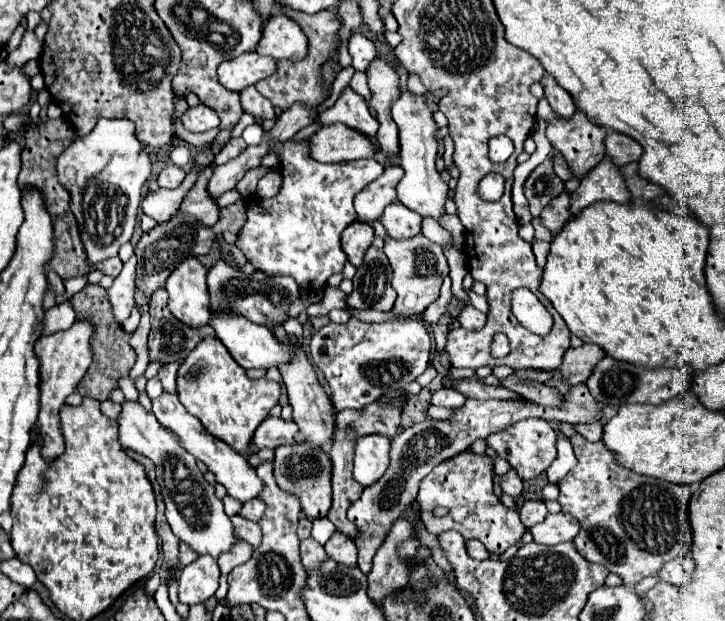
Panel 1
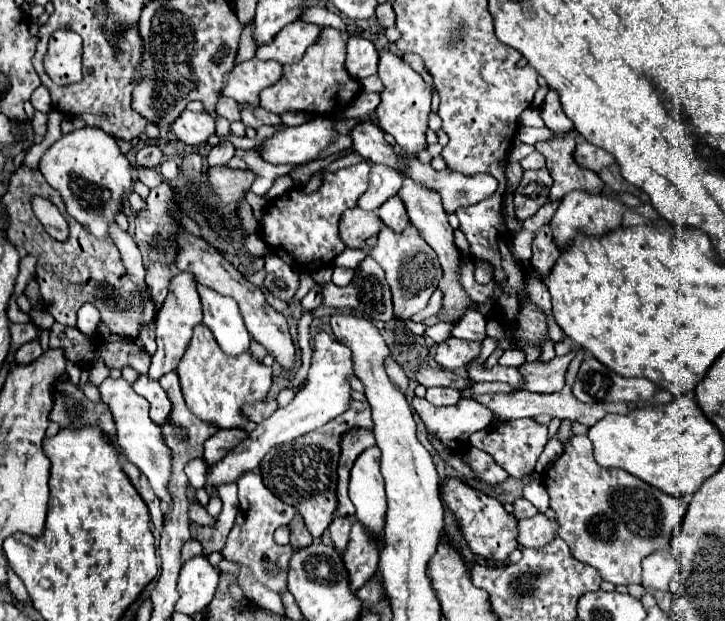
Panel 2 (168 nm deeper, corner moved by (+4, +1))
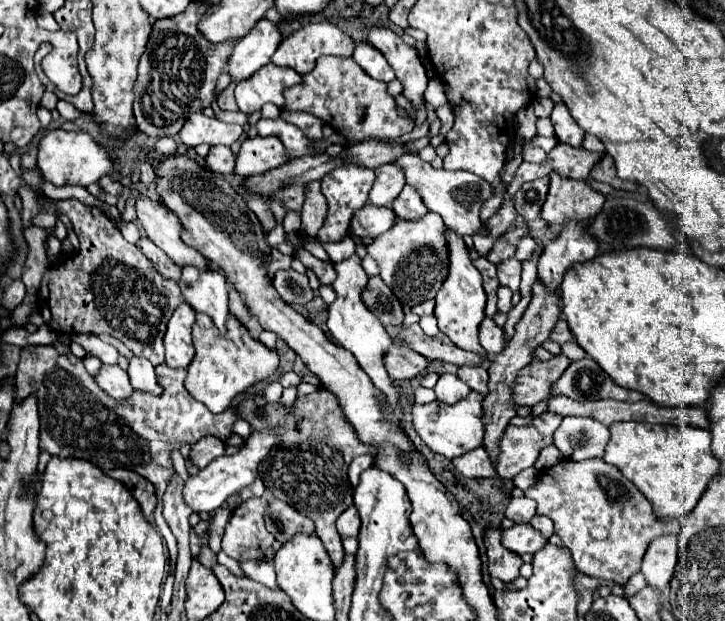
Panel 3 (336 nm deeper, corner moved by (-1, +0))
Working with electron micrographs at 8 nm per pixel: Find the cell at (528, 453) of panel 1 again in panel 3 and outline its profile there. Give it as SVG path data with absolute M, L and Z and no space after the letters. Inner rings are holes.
M543 413L535 417L531 425L515 427L507 425L501 435L501 453L497 455L497 473L503 479L513 479L523 469L531 467L541 449L553 443L553 433L561 425L561 417L553 413Z

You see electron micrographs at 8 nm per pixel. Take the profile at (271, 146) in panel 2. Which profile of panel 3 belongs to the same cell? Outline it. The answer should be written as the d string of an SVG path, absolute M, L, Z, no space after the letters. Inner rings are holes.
M253 137L243 141L239 149L235 173L239 177L259 175L281 167L291 159L293 157L289 157L289 151L285 149L285 145L281 145L279 137Z

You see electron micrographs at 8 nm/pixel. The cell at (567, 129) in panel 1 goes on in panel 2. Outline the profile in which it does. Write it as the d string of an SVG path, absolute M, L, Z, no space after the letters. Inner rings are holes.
M570 132L564 136L556 136L550 142L538 142L536 150L546 158L546 170L550 172L554 184L550 188L548 200L562 200L572 190L584 190L588 194L602 192L604 184L596 172L588 172L580 168L572 160L572 148L576 148L578 132Z

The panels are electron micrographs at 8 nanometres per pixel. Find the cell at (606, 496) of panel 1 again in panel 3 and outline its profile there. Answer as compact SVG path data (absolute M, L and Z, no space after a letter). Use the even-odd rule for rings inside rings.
M603 459L559 461L541 473L539 481L525 491L537 501L537 513L547 515L555 523L565 547L571 549L573 561L581 573L597 579L611 579L625 585L631 575L641 571L641 561L649 541L661 535L681 531L681 519L657 517L653 505L643 493L629 483L623 473Z

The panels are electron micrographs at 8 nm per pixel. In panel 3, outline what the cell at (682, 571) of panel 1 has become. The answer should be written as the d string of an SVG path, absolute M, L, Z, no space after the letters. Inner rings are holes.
M665 535L651 541L645 557L641 573L645 575L647 583L653 585L653 589L667 589L671 583L671 577L675 573L677 565L677 553L679 553L679 537L677 535Z

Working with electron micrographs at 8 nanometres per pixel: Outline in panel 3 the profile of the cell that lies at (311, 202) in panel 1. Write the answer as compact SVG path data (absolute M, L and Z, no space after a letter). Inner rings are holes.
M341 165L341 167L333 169L331 175L321 179L321 191L323 191L323 195L327 199L327 207L329 207L325 223L323 223L323 227L317 233L317 239L321 243L343 241L347 237L351 217L353 217L353 213L357 209L361 209L367 203L367 195L369 195L369 189L373 187L373 181L375 181L373 169L359 167L359 165Z

